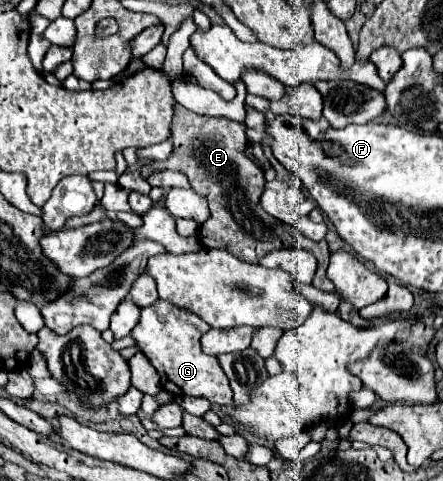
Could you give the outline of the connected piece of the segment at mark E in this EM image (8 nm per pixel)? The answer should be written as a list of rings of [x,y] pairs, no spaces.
[[[175,105],[171,133],[173,133],[173,157],[169,157],[165,165],[145,165],[143,179],[153,169],[165,169],[165,167],[177,169],[189,177],[191,189],[203,195],[209,201],[211,209],[211,217],[201,225],[199,231],[203,247],[227,249],[231,255],[249,263],[259,263],[261,255],[273,249],[285,249],[285,247],[307,249],[317,259],[317,273],[313,277],[313,287],[327,293],[335,293],[335,285],[327,277],[327,265],[331,255],[327,241],[311,241],[297,227],[287,225],[271,217],[267,211],[263,211],[259,197],[265,189],[265,177],[263,171],[243,155],[243,149],[247,147],[247,137],[245,137],[245,127],[241,123],[231,119],[201,117],[187,111],[181,105]]]

